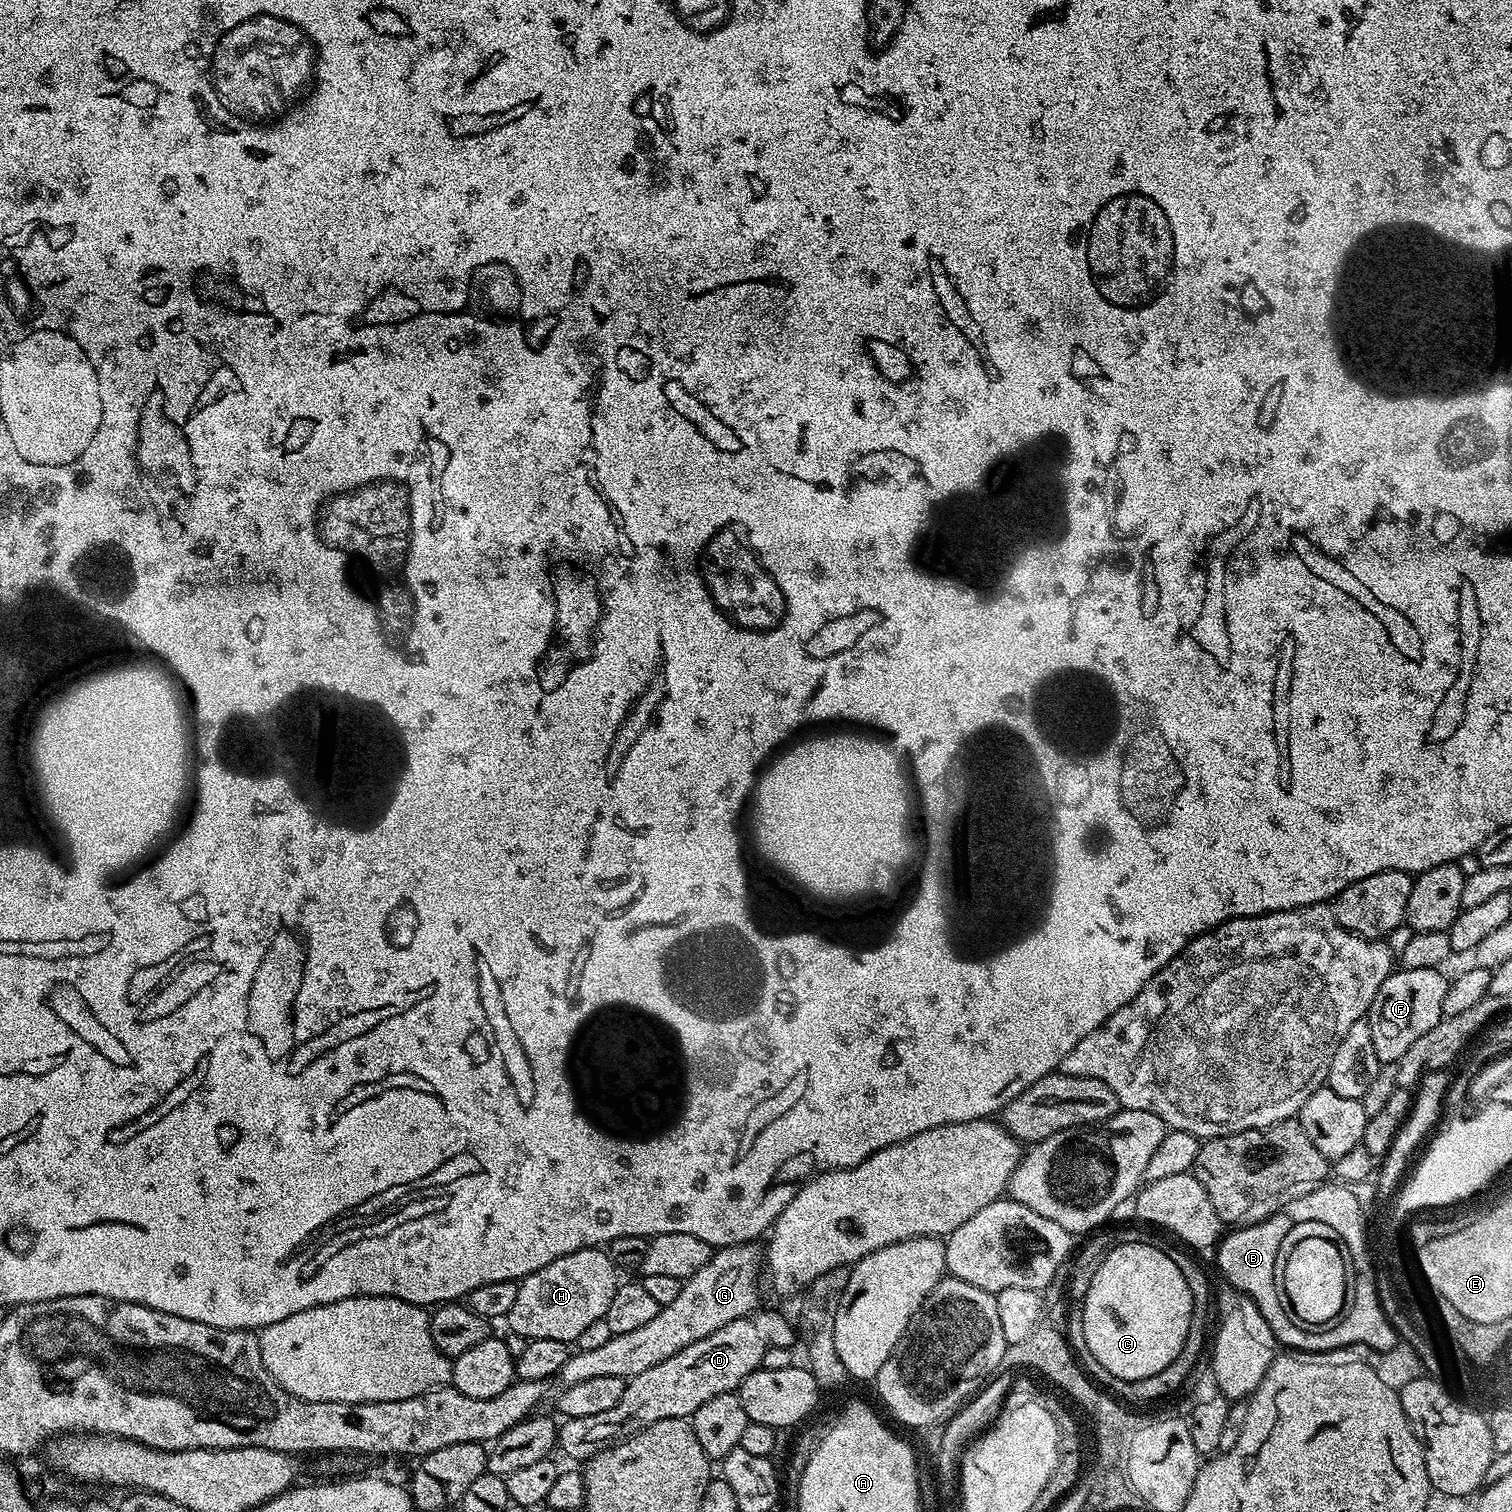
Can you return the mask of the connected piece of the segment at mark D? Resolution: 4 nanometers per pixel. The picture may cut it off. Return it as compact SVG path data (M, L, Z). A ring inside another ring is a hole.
M749 1312L722 1330L714 1330L706 1338L678 1350L674 1358L642 1370L642 1374L631 1377L618 1398L618 1406L606 1410L606 1414L594 1414L590 1418L565 1419L558 1428L558 1448L572 1460L586 1462L600 1453L601 1446L611 1446L643 1428L649 1428L662 1418L691 1418L698 1406L718 1398L718 1394L736 1392L740 1383L755 1368L763 1365L766 1350L771 1348L792 1348L798 1340L793 1321L788 1321L780 1312Z

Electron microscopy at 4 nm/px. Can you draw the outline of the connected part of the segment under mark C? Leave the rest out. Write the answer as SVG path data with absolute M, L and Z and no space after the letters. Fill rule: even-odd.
M1132 1244L1132 1248L1111 1248L1112 1256L1102 1258L1104 1268L1100 1268L1100 1272L1094 1270L1096 1280L1090 1282L1088 1312L1082 1314L1084 1332L1088 1332L1090 1351L1096 1352L1100 1365L1110 1370L1114 1378L1145 1380L1158 1374L1158 1370L1166 1370L1166 1366L1178 1358L1190 1330L1191 1290L1184 1288L1184 1280L1180 1280L1176 1266L1160 1256L1160 1248L1152 1252L1155 1246L1140 1248L1140 1244Z

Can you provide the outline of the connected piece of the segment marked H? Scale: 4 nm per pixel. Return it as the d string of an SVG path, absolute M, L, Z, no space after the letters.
M603 1247L583 1248L574 1254L566 1254L550 1266L542 1266L542 1270L534 1270L534 1274L525 1276L519 1281L520 1289L514 1306L510 1306L506 1317L507 1326L511 1331L522 1334L525 1340L538 1338L554 1338L565 1342L576 1342L579 1334L599 1319L604 1318L606 1310L610 1310L610 1302L614 1298L618 1287L618 1269L612 1263L607 1251Z

